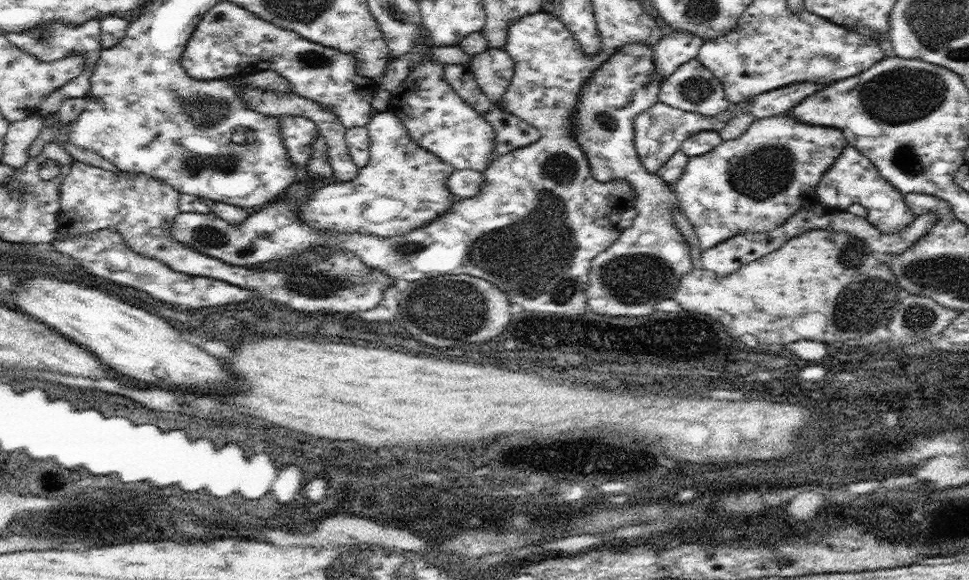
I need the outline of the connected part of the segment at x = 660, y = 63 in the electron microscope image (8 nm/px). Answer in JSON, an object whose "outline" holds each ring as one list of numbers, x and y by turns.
{"outline":[[684,31,664,35,653,48,654,64,657,75,662,79,668,78,681,64,697,58,704,40,686,34]]}

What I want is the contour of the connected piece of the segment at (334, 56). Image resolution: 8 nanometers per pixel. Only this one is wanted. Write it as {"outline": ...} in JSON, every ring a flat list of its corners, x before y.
{"outline":[[221,1,204,13,197,28,192,32,192,37,182,53,181,61,188,76,201,81,213,81,226,76,253,75,263,70,276,71,281,77,287,78,291,82,296,95,317,102,318,106,324,106,326,110,332,110,346,130,367,126,370,119,376,114,371,100,377,91,378,84,357,72,357,58,353,52,342,52,337,48,311,42,294,31,262,20,256,14,234,5,234,2]]}

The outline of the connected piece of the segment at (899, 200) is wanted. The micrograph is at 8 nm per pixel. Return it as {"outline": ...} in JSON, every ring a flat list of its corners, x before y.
{"outline":[[846,145,837,161,824,173,816,187,818,202,846,211,851,204,861,204,868,212,867,221,880,232,894,234,904,230,915,219,915,214,908,208,903,195,895,186,883,178,875,164,857,148]]}

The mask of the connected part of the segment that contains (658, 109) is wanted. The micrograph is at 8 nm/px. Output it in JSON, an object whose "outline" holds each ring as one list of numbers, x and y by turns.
{"outline":[[656,102,650,109,644,110,642,114,638,114,634,121,634,144,645,169,654,174,661,166,664,166,670,157,676,153,681,144,692,134,696,134,702,130,714,130,720,132,726,123,730,121,730,117,736,114,738,107,731,104,728,111,718,116,704,116,697,113,685,112,664,104]]}

